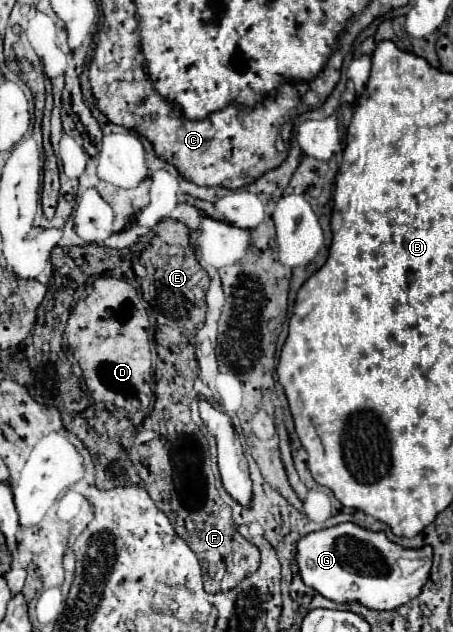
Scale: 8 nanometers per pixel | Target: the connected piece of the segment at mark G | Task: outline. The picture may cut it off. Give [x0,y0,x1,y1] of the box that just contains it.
[296,522,432,610]

